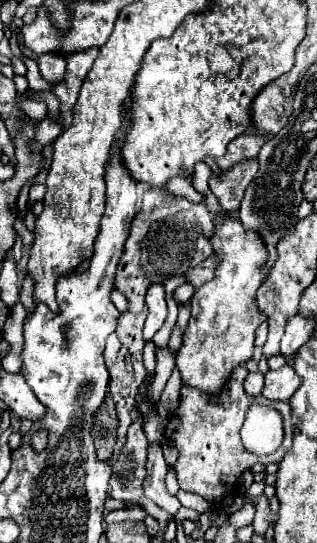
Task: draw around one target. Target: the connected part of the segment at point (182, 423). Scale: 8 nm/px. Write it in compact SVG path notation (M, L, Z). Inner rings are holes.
M236 367L232 377L226 381L224 391L216 401L210 401L204 393L198 389L186 389L182 387L180 395L180 407L174 411L174 415L168 421L166 435L172 439L174 447L178 449L180 457L174 463L174 471L180 483L180 489L192 491L200 497L204 497L212 505L220 505L228 495L232 495L238 489L238 479L242 477L244 471L250 471L252 465L258 461L268 465L268 463L280 463L288 445L284 445L280 451L272 453L270 457L256 457L250 451L244 449L240 441L240 429L242 429L242 419L252 403L264 403L274 409L282 409L282 417L290 421L290 403L288 401L268 401L266 397L258 395L252 397L244 393L244 379L246 379L246 367Z

